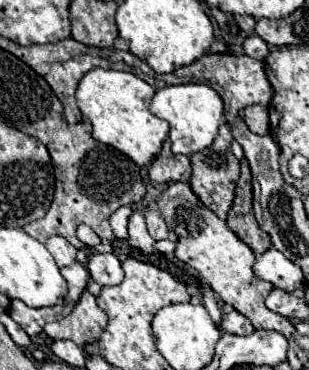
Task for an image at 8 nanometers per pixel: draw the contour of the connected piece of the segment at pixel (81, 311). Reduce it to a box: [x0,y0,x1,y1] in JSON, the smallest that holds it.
[45,291,107,347]

